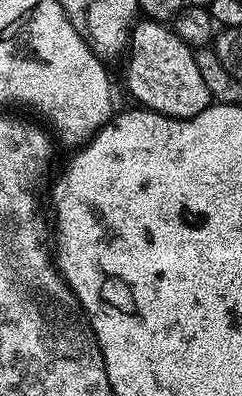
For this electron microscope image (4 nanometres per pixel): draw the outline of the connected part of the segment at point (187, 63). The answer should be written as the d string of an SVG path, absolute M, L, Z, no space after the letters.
M140 19L133 24L132 32L128 39L126 57L128 62L124 65L124 85L128 93L133 97L133 102L139 103L143 108L153 109L156 113L164 113L168 117L189 118L201 113L208 108L210 98L206 91L206 82L198 71L196 55L191 45L188 45L179 35L175 28L159 21Z

